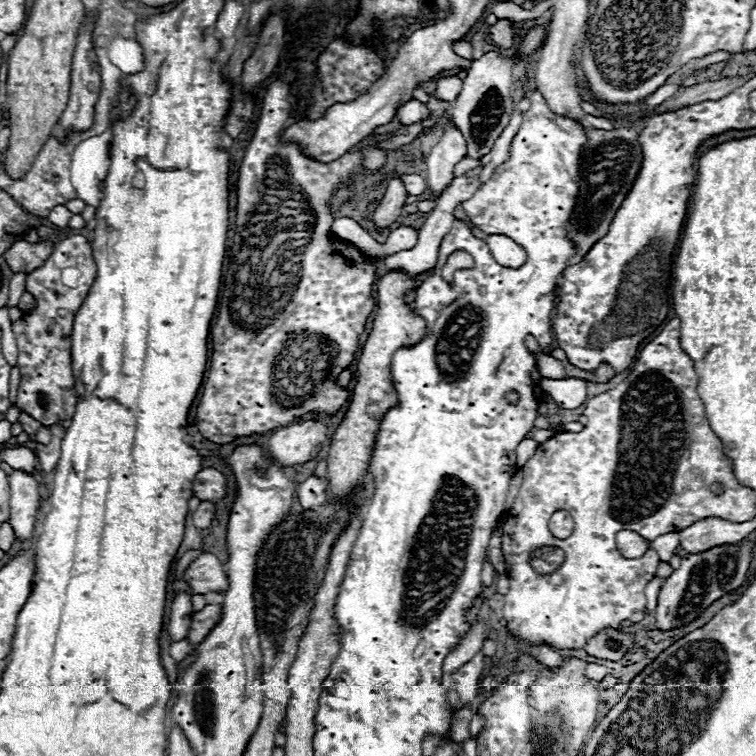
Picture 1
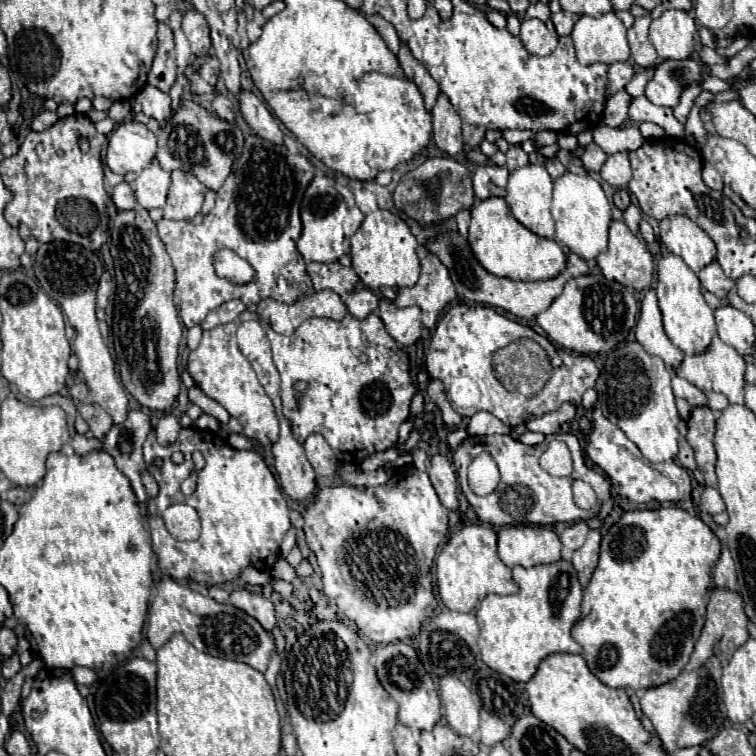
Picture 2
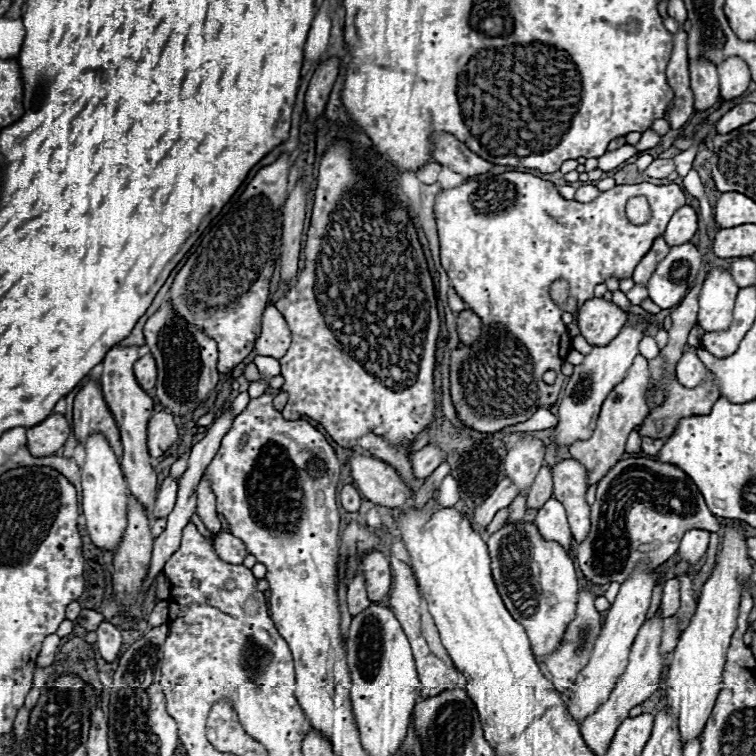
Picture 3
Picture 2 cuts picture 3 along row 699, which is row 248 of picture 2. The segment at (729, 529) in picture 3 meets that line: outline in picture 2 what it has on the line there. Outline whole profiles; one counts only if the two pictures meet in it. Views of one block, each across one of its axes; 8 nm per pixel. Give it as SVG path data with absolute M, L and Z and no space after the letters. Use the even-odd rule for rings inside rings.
M668 216L660 222L660 240L668 252L680 256L694 272L716 258L714 240L688 216Z

